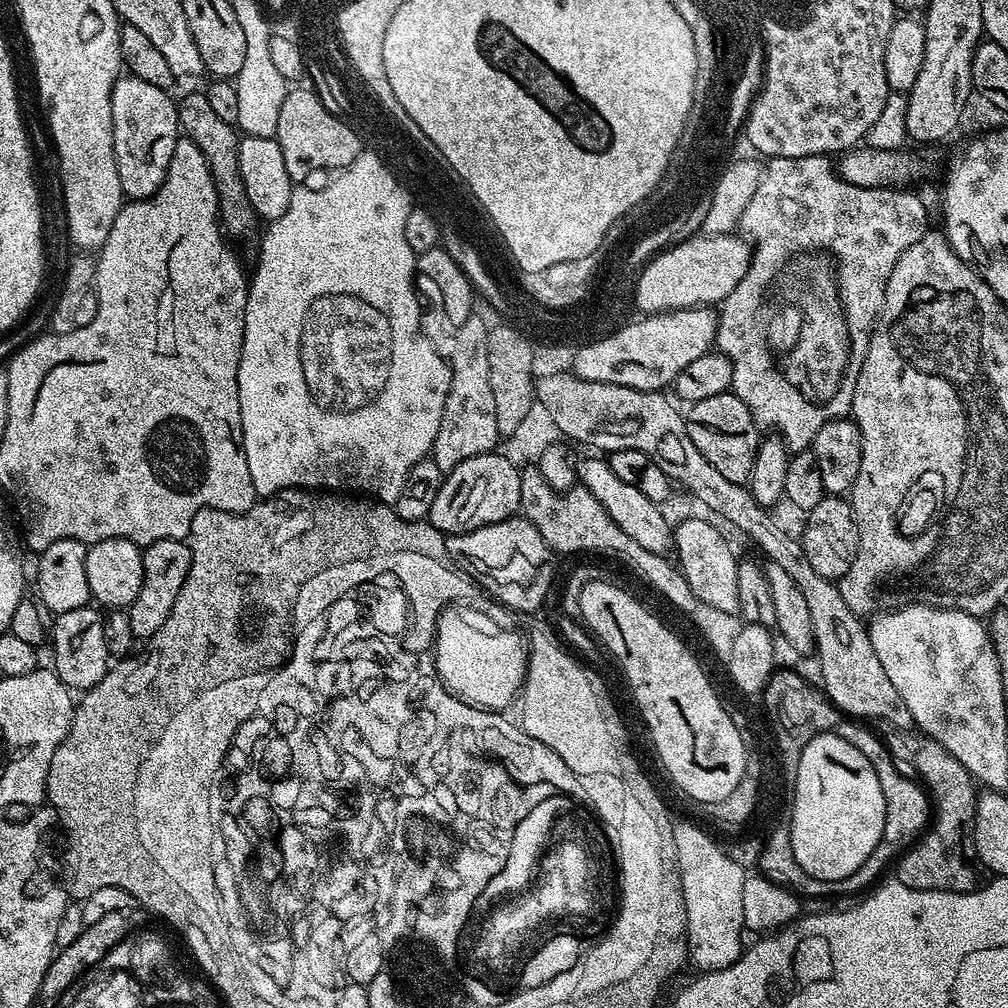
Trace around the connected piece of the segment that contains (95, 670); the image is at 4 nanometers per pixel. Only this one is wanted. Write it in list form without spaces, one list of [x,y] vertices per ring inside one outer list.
[[[89,606],[78,610],[66,610],[53,620],[56,621],[53,624],[51,621],[50,624],[50,644],[52,640],[52,660],[56,663],[54,665],[56,675],[70,690],[96,688],[110,667],[101,609]]]

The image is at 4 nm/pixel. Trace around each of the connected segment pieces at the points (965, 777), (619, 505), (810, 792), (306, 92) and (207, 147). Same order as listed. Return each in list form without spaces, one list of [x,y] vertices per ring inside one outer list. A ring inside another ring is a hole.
[[[923,734],[912,735],[903,737],[905,740],[900,744],[899,755],[904,755],[912,763],[911,771],[930,793],[934,815],[923,835],[899,857],[895,879],[923,892],[974,892],[982,884],[982,865],[974,846],[977,781],[966,766],[946,750],[946,746]]]
[[[596,454],[588,455],[592,456],[586,457],[581,462],[580,468],[578,464],[579,483],[588,488],[590,494],[594,494],[594,498],[598,498],[598,502],[602,502],[606,514],[610,514],[610,518],[614,518],[616,525],[625,534],[630,534],[630,538],[634,538],[643,549],[667,557],[674,548],[674,528],[671,523],[668,525],[668,520],[664,517],[665,509],[661,505],[650,502],[650,498],[646,498],[646,494],[634,490],[634,486],[626,486],[626,482],[622,482],[622,478],[618,478],[618,474],[614,474],[614,470],[610,470],[607,459]]]
[[[835,731],[823,732],[807,742],[798,761],[790,821],[794,858],[798,866],[819,880],[850,878],[850,874],[854,874],[878,846],[885,822],[886,798],[882,798],[880,779],[878,774],[874,774],[874,766],[870,766],[866,754],[862,754],[858,746],[846,742],[846,738],[837,736]]]
[[[308,86],[305,88],[293,87],[286,94],[286,98],[282,102],[282,110],[278,114],[278,130],[274,138],[278,142],[278,146],[282,146],[282,158],[286,161],[286,174],[290,174],[293,182],[307,181],[304,179],[311,172],[320,172],[323,168],[343,170],[348,165],[353,164],[360,157],[362,151],[361,133],[355,132],[350,126],[346,126],[346,122],[334,118],[334,114],[330,114],[330,110],[326,110],[326,106],[322,106],[322,102],[316,97],[315,91]]]
[[[203,91],[188,92],[184,97],[179,97],[178,119],[183,135],[189,136],[194,146],[198,146],[198,150],[206,154],[220,203],[221,225],[226,229],[229,237],[246,235],[255,224],[258,224],[258,217],[250,206],[246,198],[246,190],[242,186],[238,166],[238,146],[241,137],[237,129],[233,125],[222,122],[222,118],[218,118],[218,113],[210,106],[207,95]]]

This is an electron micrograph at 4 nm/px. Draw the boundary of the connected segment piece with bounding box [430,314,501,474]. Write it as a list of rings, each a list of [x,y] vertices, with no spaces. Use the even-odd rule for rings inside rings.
[[[480,314],[466,318],[456,329],[456,337],[452,340],[452,377],[450,390],[446,394],[446,406],[442,410],[442,422],[438,426],[438,434],[432,443],[430,458],[446,474],[458,466],[458,462],[466,462],[466,458],[474,458],[478,454],[486,454],[497,447],[496,440],[501,439],[498,430],[498,418],[494,418],[494,394],[490,391],[490,366],[486,346],[488,345],[489,325],[484,324]]]

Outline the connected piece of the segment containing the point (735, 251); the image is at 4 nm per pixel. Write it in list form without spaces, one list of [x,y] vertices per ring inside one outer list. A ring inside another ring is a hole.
[[[696,234],[691,238],[681,239],[679,242],[673,243],[671,246],[665,247],[659,254],[652,256],[643,267],[635,279],[634,304],[635,307],[641,308],[641,313],[655,314],[658,312],[674,312],[677,308],[699,308],[701,306],[719,305],[730,294],[730,290],[734,290],[734,286],[738,286],[742,282],[742,278],[748,269],[748,263],[752,261],[752,248],[749,241],[739,234],[729,234],[723,236],[710,236],[705,234]]]

